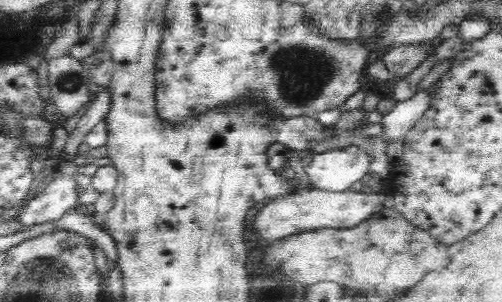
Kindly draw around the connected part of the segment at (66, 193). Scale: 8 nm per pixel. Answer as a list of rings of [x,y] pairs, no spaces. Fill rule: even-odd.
[[[60,175],[54,181],[48,183],[45,189],[37,194],[35,198],[23,206],[19,216],[16,218],[22,223],[27,223],[27,225],[32,225],[32,223],[55,222],[66,212],[73,211],[80,191],[73,176]]]

